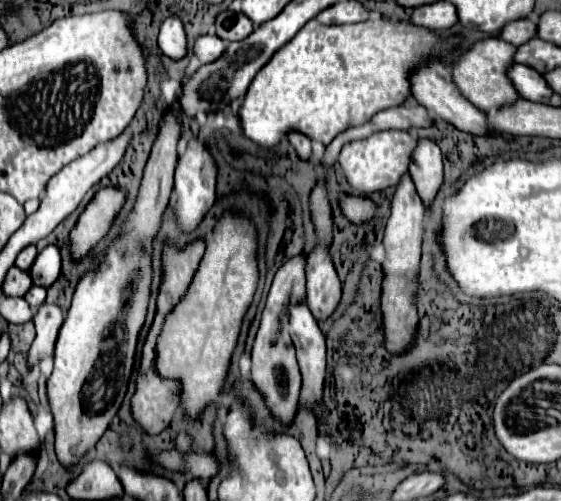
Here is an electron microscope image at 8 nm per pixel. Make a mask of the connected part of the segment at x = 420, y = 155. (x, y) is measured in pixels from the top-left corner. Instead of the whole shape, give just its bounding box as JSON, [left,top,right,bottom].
[409,137,443,205]

